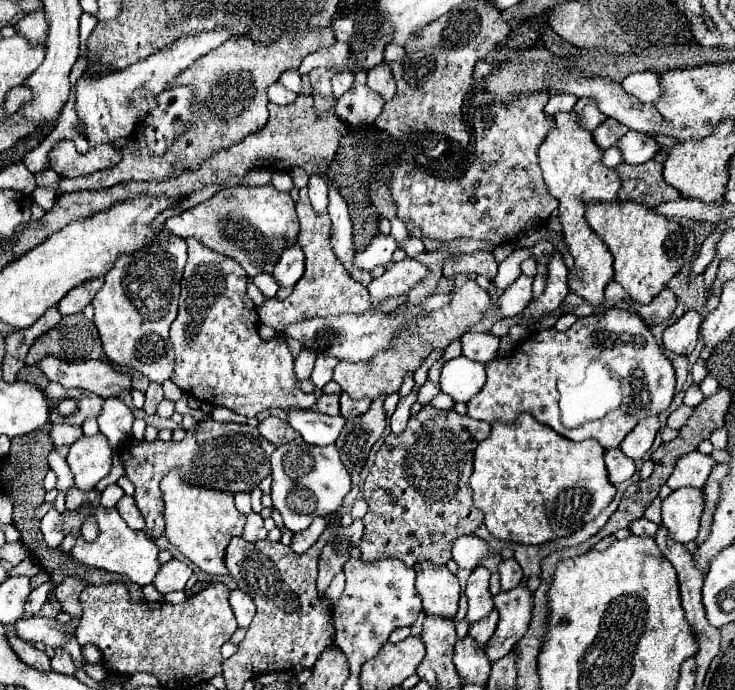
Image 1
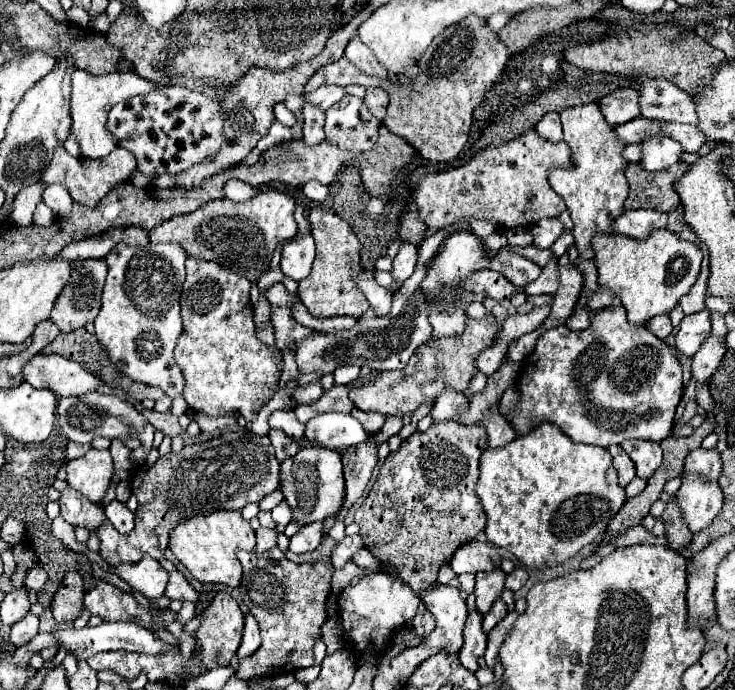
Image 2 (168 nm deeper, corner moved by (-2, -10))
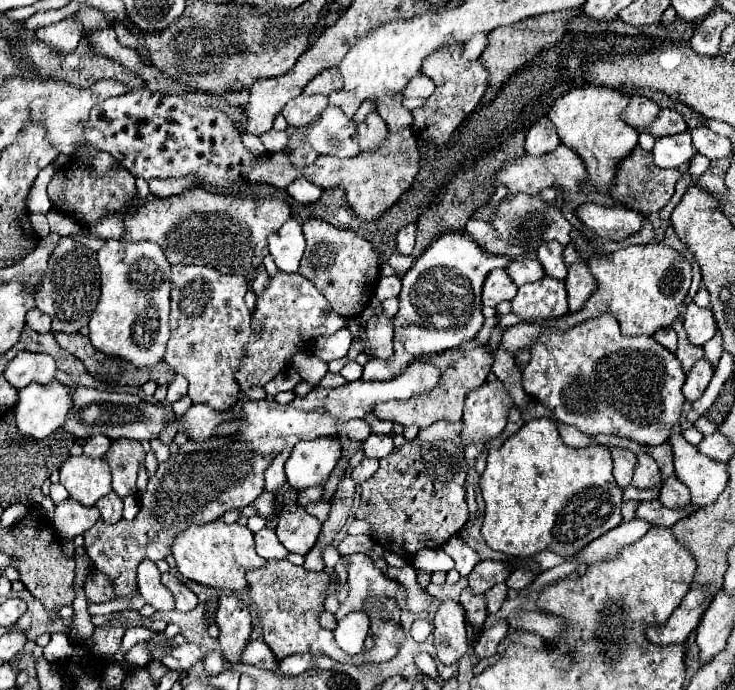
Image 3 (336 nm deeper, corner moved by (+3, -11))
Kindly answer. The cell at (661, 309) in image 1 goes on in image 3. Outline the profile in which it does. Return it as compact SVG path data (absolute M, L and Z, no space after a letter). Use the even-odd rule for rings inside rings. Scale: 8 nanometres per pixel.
M666 327L666 329L662 329L662 331L658 331L656 335L654 335L654 339L662 345L662 347L666 347L668 351L676 351L676 333L674 333L674 329L672 327Z

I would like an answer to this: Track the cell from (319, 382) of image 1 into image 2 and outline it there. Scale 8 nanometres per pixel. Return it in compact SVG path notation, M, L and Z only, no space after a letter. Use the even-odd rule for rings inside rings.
M343 366L333 372L335 376L335 386L347 386L359 376L359 366Z

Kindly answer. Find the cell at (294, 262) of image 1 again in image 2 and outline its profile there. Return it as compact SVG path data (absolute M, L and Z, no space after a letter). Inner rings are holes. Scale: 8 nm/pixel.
M298 202L295 209L295 220L299 224L299 230L293 242L283 246L281 270L285 276L293 278L295 282L301 282L311 272L313 260L315 260L315 242L313 242L313 236L307 232L307 222L303 218L303 206Z

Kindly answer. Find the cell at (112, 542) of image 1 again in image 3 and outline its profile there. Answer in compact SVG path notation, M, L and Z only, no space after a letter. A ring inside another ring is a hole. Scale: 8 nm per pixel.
M148 559L142 561L138 567L138 593L156 611L172 611L174 609L174 595L162 585L156 563L152 563Z

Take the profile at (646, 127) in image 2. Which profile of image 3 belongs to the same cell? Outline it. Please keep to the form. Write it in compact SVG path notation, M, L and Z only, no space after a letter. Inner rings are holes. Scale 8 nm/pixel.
M664 109L664 111L660 111L660 115L654 119L652 125L648 125L648 127L644 127L640 131L650 131L656 137L676 135L676 133L686 131L686 121L684 121L684 117L678 111Z

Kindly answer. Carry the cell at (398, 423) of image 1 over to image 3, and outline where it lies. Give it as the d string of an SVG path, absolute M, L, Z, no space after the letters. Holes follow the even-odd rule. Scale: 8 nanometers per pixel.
M370 435L366 441L364 441L364 455L366 457L372 457L372 459L382 459L386 457L392 449L394 449L394 443L392 443L392 437L390 435Z

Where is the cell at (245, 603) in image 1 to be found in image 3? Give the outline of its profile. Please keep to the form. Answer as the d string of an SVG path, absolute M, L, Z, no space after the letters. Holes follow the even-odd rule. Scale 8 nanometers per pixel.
M250 641L242 653L242 663L250 663L270 671L276 671L280 665L280 661L274 659L274 653L270 651L270 647L266 647L264 641Z

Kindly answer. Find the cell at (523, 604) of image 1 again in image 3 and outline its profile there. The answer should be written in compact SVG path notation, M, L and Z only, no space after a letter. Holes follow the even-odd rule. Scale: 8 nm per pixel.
M500 621L500 623L496 623L492 629L484 631L484 633L476 639L476 645L474 645L476 657L482 661L482 659L488 659L488 657L496 655L498 645L500 645L502 637L506 635L506 631L508 631L508 625L506 625L504 621Z

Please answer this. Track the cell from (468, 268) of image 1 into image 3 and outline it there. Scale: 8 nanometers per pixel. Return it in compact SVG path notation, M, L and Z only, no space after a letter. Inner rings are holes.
M496 269L488 275L482 291L482 303L488 307L496 307L502 301L512 301L516 295L514 281L506 275L506 269Z

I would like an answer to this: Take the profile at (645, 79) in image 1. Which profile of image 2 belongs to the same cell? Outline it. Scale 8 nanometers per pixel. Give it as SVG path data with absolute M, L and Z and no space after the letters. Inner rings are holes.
M653 78L641 82L637 86L637 94L643 118L685 122L685 124L697 122L695 106L689 94L679 90L675 84L667 82L665 78Z

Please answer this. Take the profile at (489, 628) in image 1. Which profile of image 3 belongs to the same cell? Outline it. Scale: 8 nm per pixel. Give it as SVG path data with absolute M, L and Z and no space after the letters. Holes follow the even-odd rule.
M504 583L494 585L492 589L488 589L488 591L484 593L488 613L496 613L496 611L500 609L500 605L502 605L502 603L504 603L504 599L506 599L506 593L508 593L508 589L506 589L506 585L504 585Z

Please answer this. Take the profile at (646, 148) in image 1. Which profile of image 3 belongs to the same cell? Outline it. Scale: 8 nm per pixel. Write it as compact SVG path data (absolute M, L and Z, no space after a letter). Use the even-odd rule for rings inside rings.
M688 131L672 135L672 137L662 137L656 141L652 155L654 155L654 165L656 167L680 167L682 163L690 163L690 159L696 155L692 145L692 137Z

